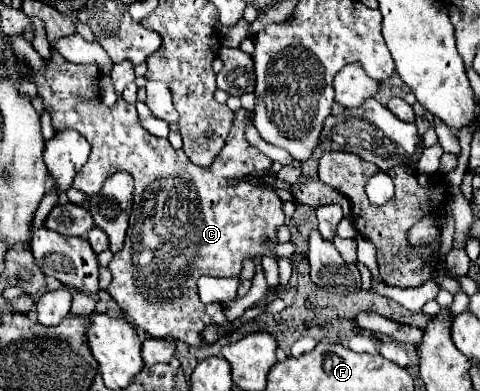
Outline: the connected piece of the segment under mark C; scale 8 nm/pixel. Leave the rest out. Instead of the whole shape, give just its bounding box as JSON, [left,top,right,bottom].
[20,54,284,348]

